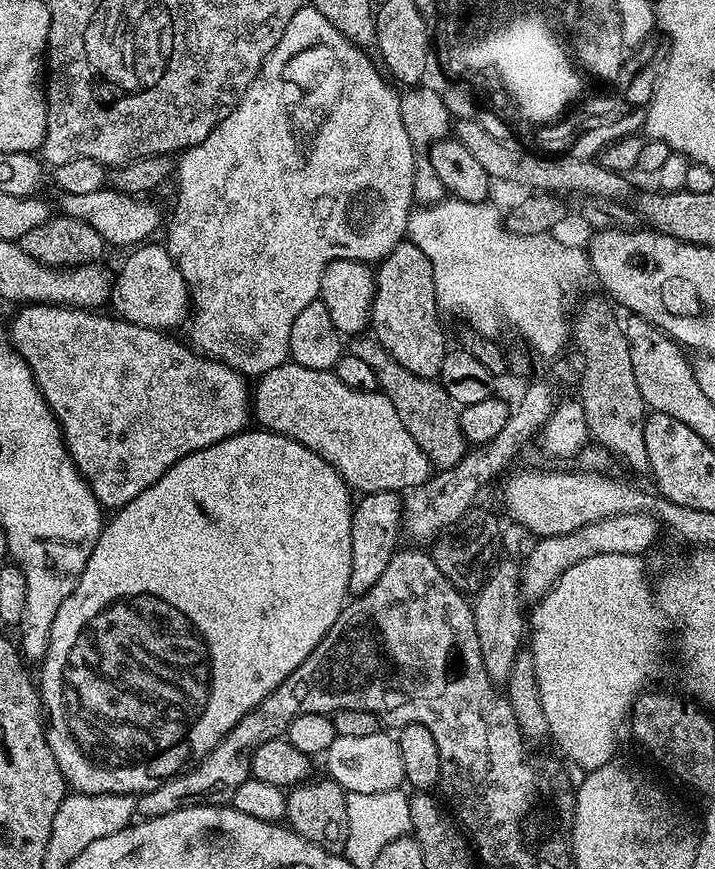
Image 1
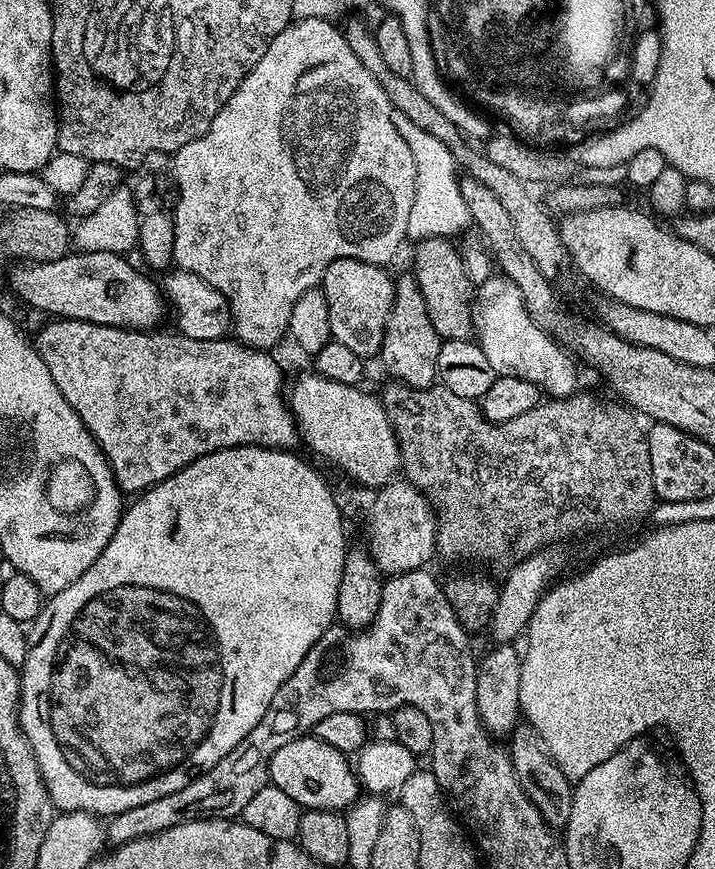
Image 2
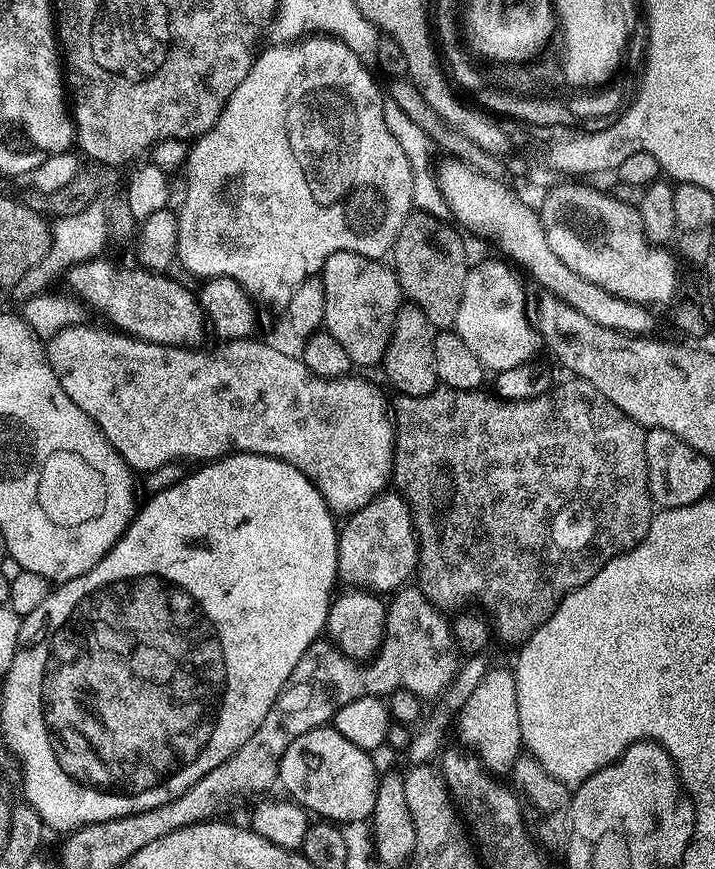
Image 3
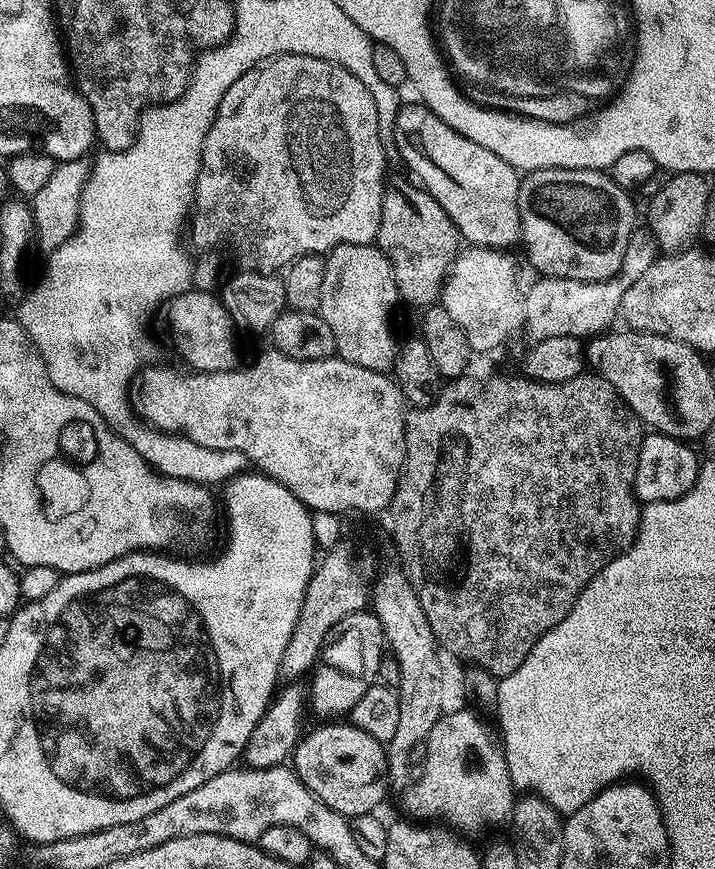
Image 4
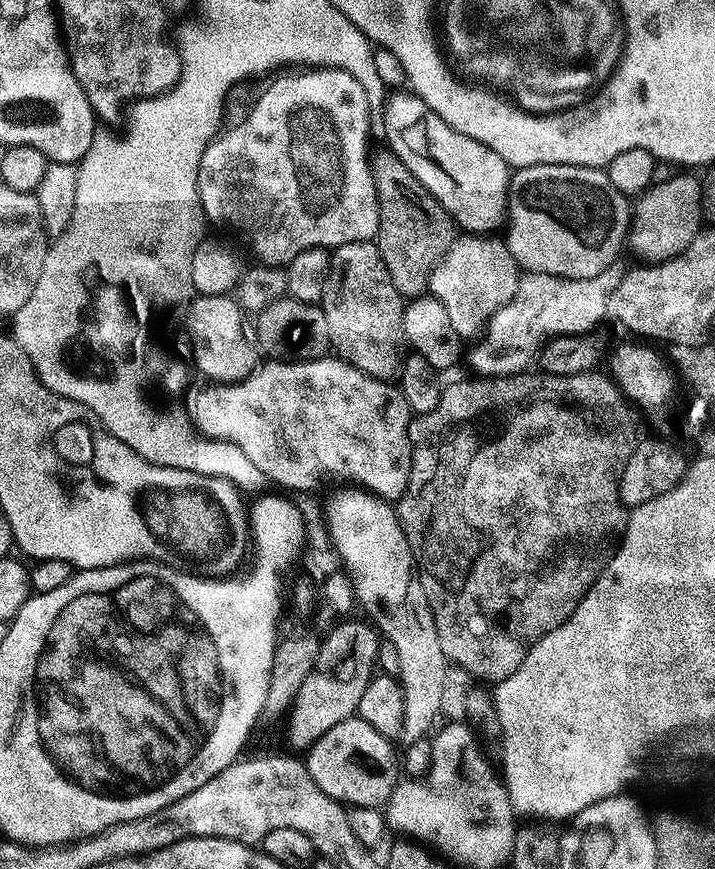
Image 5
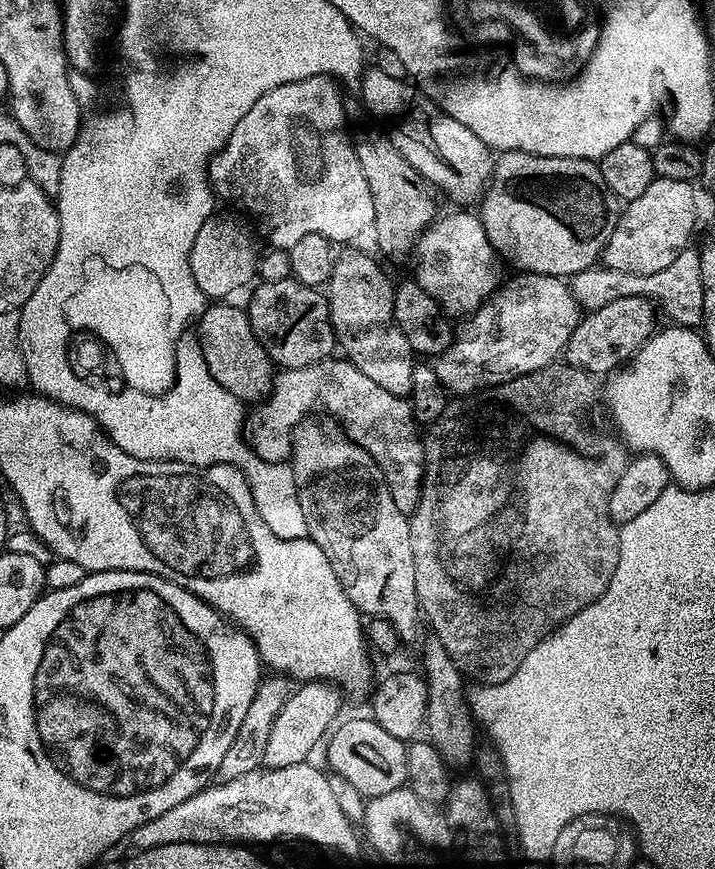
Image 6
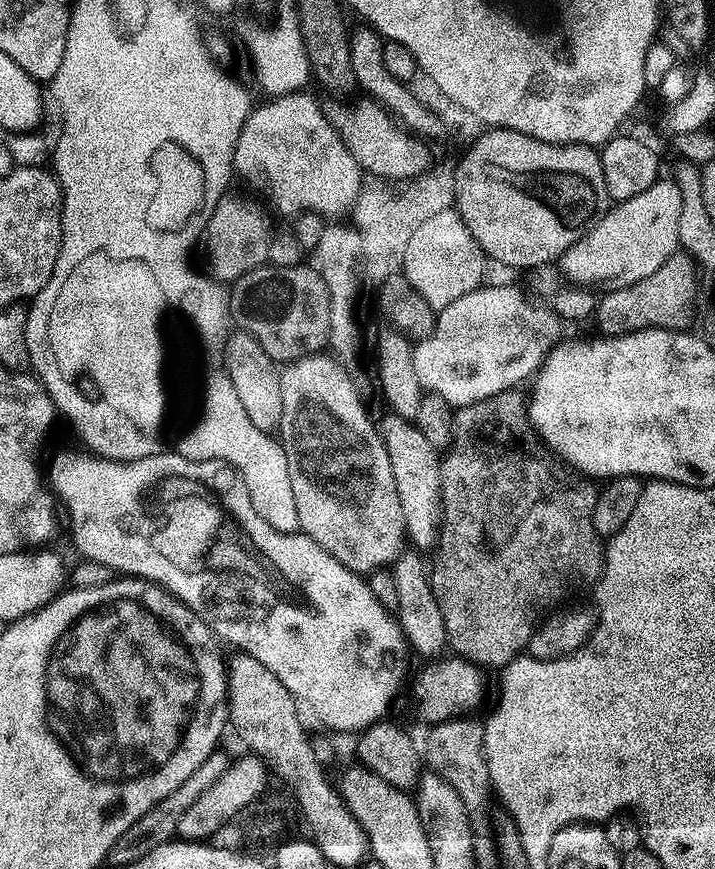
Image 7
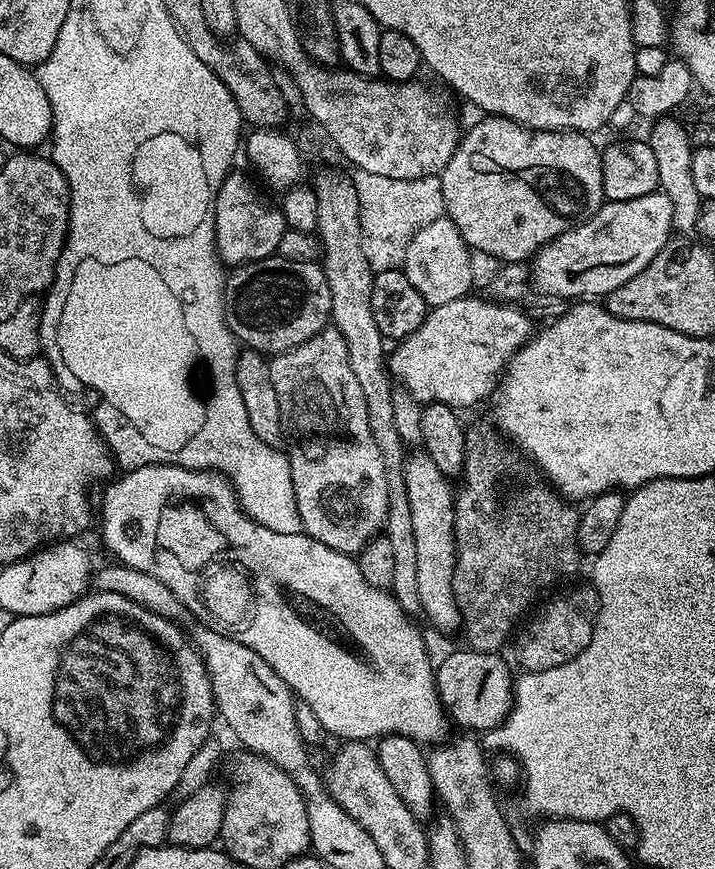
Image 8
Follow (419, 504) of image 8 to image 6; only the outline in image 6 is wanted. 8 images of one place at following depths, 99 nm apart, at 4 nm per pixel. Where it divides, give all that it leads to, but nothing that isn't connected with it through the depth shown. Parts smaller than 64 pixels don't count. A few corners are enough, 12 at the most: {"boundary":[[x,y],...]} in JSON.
{"boundary":[[329,358],[275,373],[247,413],[268,464],[325,408],[362,446],[394,506],[415,512],[424,441],[411,403]]}

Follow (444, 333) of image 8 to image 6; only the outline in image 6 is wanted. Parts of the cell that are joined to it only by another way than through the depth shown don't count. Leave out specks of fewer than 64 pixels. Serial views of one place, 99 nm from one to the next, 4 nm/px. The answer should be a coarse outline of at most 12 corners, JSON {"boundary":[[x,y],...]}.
{"boundary":[[550,275],[508,279],[433,368],[469,395],[555,363],[582,309]]}

